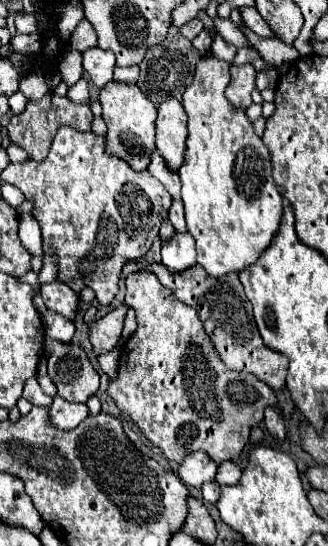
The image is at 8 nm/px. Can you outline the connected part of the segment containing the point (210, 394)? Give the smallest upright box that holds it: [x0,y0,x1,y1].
[109,273,279,463]

